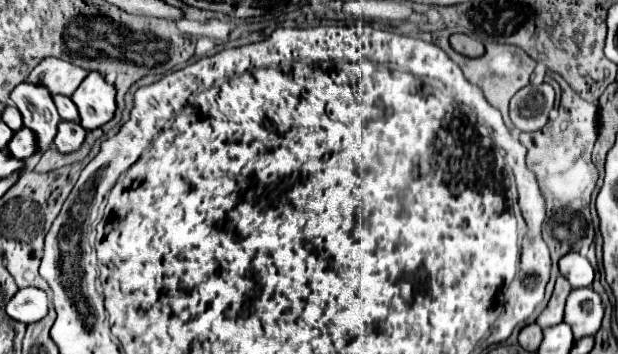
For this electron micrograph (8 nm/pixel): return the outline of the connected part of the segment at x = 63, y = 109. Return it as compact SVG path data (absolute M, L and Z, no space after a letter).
M52 95L52 99L54 99L56 109L58 109L58 113L60 113L62 119L66 119L66 121L80 121L78 109L76 109L76 105L74 105L74 101L72 101L70 97L64 97L64 95Z

